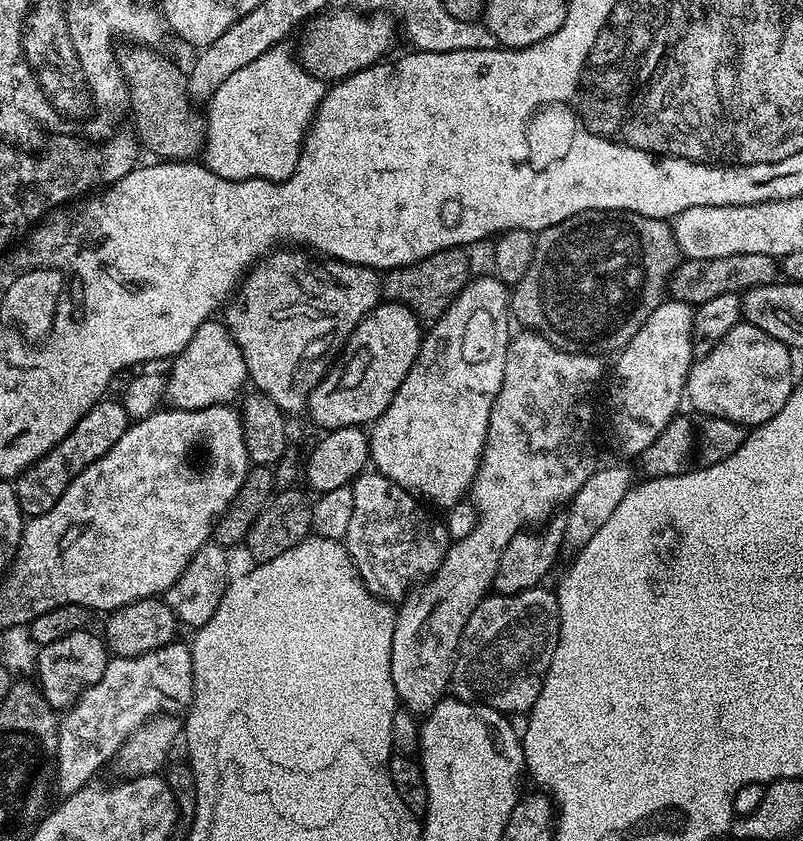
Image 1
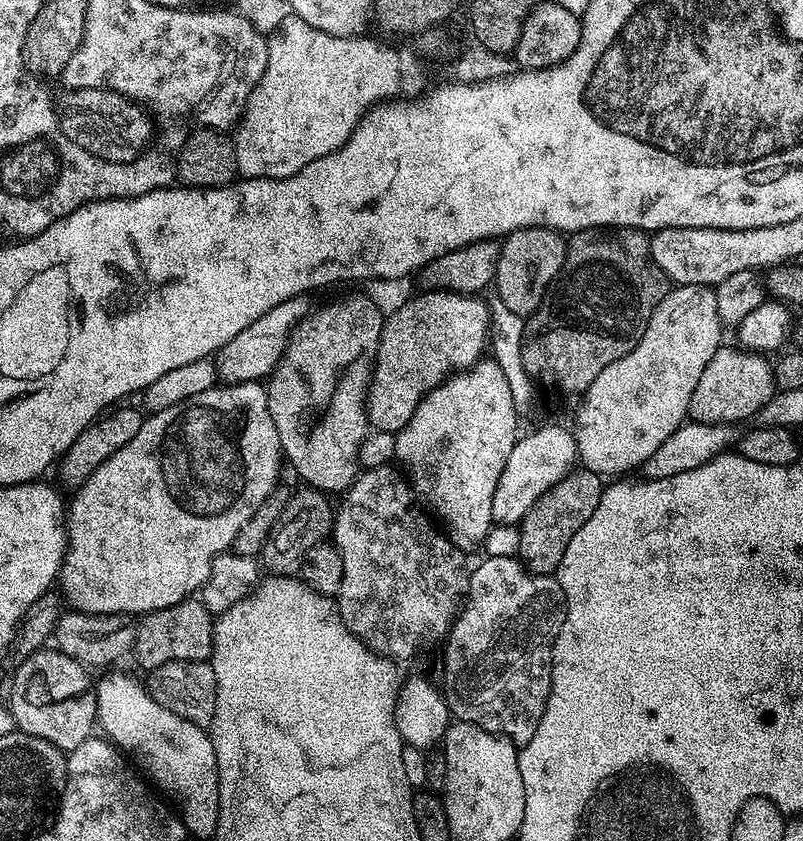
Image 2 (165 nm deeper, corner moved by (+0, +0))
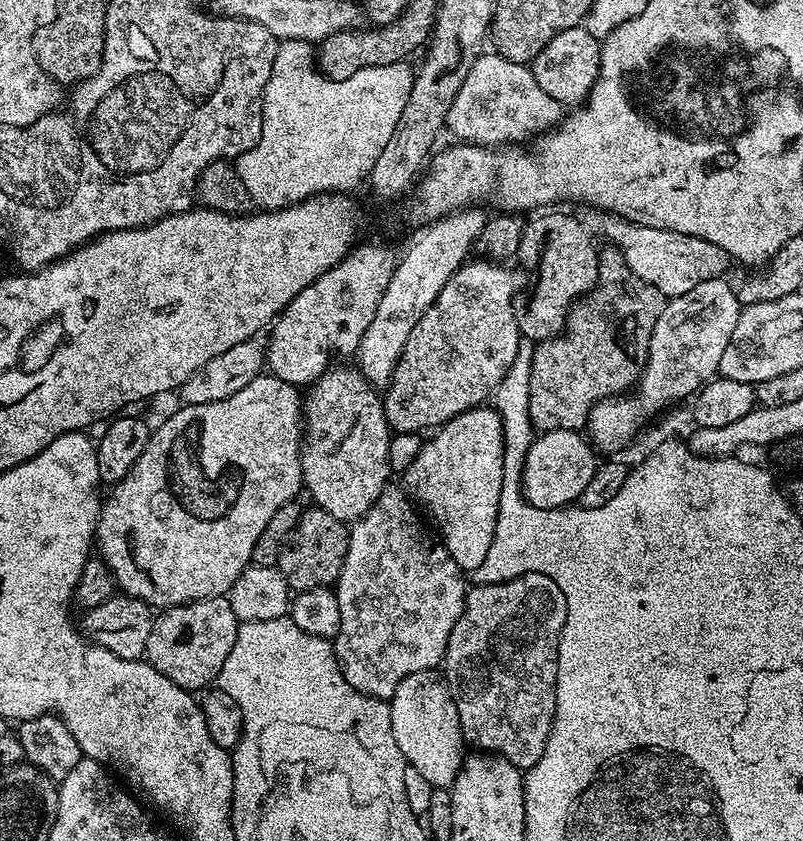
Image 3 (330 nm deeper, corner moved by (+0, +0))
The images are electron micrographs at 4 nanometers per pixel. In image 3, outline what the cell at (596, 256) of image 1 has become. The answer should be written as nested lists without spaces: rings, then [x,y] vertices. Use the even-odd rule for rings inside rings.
[[[607,247],[599,249],[600,261],[595,286],[588,291],[587,296],[581,296],[568,309],[564,331],[554,338],[539,341],[533,347],[530,362],[530,418],[537,433],[559,428],[571,432],[583,429],[592,408],[599,400],[627,393],[644,373],[650,338],[654,334],[654,322],[658,322],[666,298],[654,286],[642,282],[642,278],[638,278],[638,274],[626,266],[626,258],[619,248]]]

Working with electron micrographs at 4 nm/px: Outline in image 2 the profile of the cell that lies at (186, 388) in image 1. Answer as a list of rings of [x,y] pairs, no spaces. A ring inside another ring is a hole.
[[[304,296],[290,298],[274,306],[266,314],[262,314],[258,322],[250,322],[250,326],[246,326],[242,334],[234,334],[230,342],[226,342],[226,346],[222,346],[219,352],[215,353],[214,363],[217,377],[225,385],[229,385],[260,382],[271,376],[284,353],[292,329],[304,319],[310,310],[310,304],[306,301]]]

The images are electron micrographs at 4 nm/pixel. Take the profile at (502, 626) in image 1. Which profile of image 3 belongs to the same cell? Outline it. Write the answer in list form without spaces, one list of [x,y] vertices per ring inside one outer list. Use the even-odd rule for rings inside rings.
[[[531,572],[506,582],[477,584],[467,589],[464,612],[444,651],[442,677],[457,706],[465,741],[473,749],[506,758],[521,770],[533,768],[542,758],[556,713],[558,642],[567,613],[566,598],[558,590],[558,582],[546,574]]]

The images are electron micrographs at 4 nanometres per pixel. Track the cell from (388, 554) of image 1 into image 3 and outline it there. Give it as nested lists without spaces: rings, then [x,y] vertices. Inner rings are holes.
[[[389,486],[384,488],[382,494],[378,494],[374,506],[370,506],[370,510],[366,510],[366,514],[359,516],[349,527],[346,562],[342,566],[342,574],[336,579],[334,585],[338,609],[341,615],[341,626],[334,637],[334,651],[337,660],[340,661],[340,669],[351,688],[367,696],[376,696],[379,700],[390,701],[395,692],[395,687],[408,674],[435,669],[443,661],[444,651],[448,645],[450,634],[454,630],[458,618],[464,612],[464,598],[466,595],[465,573],[460,571],[458,562],[454,562],[454,558],[450,558],[446,546],[431,531],[428,533],[424,529],[425,521],[422,519],[422,516],[422,521],[420,521],[419,515],[421,516],[421,513],[418,511],[417,505],[413,503],[403,487],[397,486],[395,488],[395,486]]]

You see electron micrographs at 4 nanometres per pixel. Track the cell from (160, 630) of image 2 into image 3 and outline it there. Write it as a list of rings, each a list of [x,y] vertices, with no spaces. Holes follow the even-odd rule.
[[[227,595],[195,600],[192,604],[175,604],[153,619],[144,656],[147,663],[170,678],[170,682],[196,694],[219,677],[222,662],[226,662],[226,654],[234,647],[237,627],[238,621]]]

